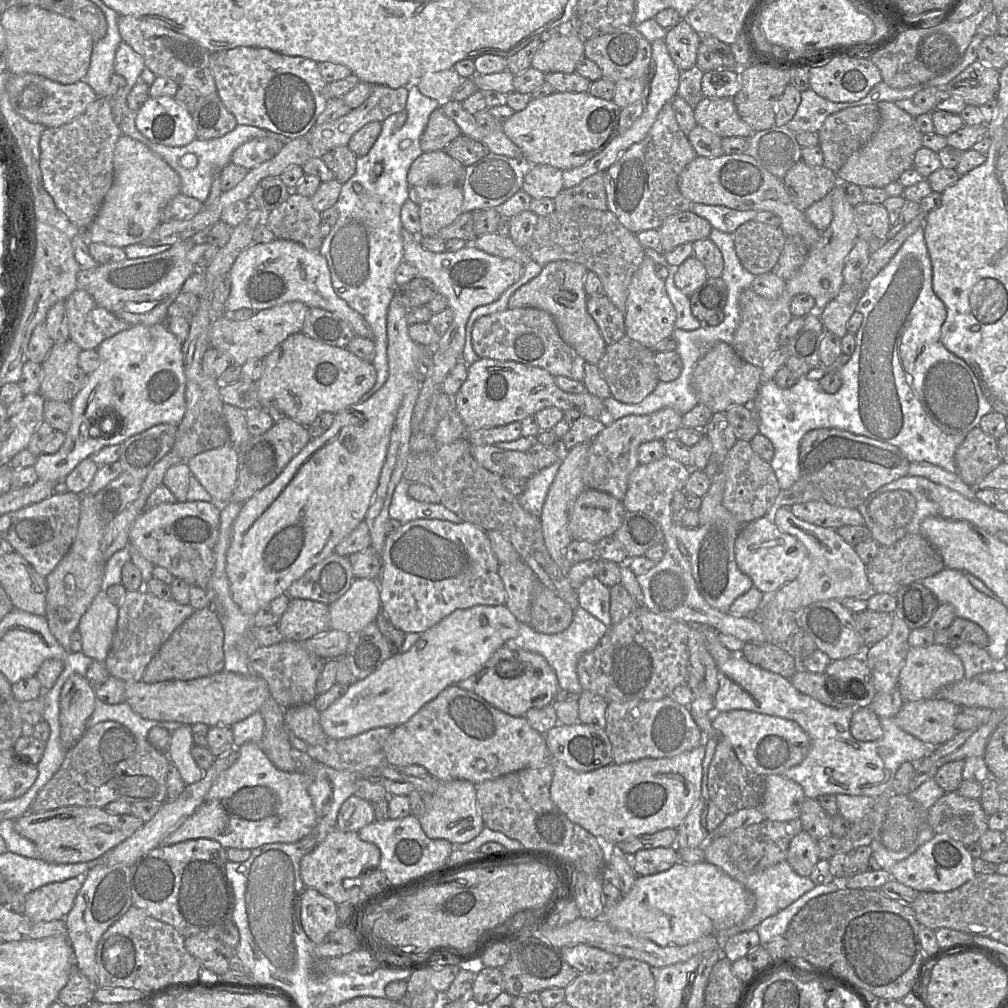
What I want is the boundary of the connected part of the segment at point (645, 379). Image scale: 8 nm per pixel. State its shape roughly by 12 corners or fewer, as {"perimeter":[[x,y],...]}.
{"perimeter":[[627,336],[597,367],[613,398],[637,404],[660,382],[653,350]]}

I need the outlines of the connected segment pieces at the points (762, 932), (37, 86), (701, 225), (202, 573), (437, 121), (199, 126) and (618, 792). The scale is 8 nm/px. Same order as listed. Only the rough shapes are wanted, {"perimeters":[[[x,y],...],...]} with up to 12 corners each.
{"perimeters":[[[837,879],[817,885],[755,928],[760,945],[784,935],[792,918],[808,901],[838,890]],[[10,75],[10,103],[30,122],[57,127],[98,98],[84,80]],[[691,211],[658,228],[659,250],[709,238],[709,221]],[[161,503],[129,545],[206,591],[221,505]],[[439,107],[420,138],[424,153],[443,151],[461,134]],[[217,93],[198,96],[196,137],[222,137],[238,124]],[[705,739],[588,772],[552,759],[550,797],[605,846],[677,829]]]}

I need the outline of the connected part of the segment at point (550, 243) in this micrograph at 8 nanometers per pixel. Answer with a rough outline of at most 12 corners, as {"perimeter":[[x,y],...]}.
{"perimeter":[[609,209],[539,217],[526,251],[597,274],[624,314],[645,256]]}

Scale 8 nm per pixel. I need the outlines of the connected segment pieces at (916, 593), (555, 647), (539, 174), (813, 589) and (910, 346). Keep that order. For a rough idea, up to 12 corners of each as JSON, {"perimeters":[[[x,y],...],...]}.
{"perimeters":[[[920,582],[902,587],[895,614],[910,630],[927,625],[940,605]],[[583,608],[557,634],[520,623],[509,649],[543,656],[560,689],[579,695],[578,661],[605,624]],[[534,165],[521,190],[532,199],[554,199],[563,189],[562,173]],[[774,509],[808,560],[760,606],[792,612],[823,600],[866,598],[865,565],[836,529]],[[923,226],[857,302],[836,393],[760,385],[779,486],[837,428],[956,473],[993,411],[941,343]]]}

